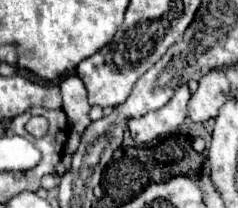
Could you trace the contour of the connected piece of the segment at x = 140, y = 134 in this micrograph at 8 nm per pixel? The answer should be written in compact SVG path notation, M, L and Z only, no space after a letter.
M184 86L158 112L148 112L146 116L140 118L140 122L128 122L130 134L136 140L136 144L144 146L154 138L164 138L174 134L186 118L188 100L190 100L190 90L188 86Z

